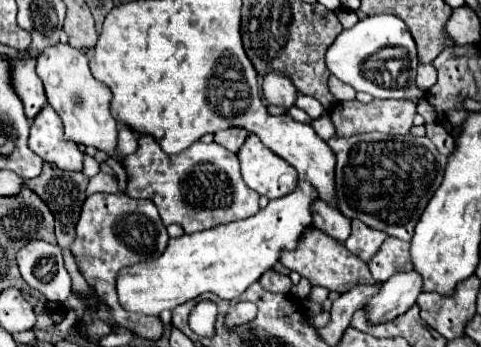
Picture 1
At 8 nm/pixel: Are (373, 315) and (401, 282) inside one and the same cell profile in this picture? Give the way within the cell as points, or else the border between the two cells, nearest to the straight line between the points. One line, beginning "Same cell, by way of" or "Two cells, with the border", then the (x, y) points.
Same cell, by way of (384, 299)

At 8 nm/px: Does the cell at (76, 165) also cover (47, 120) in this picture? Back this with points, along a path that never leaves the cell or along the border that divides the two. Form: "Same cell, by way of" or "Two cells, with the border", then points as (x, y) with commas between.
Same cell, by way of (56, 144)

